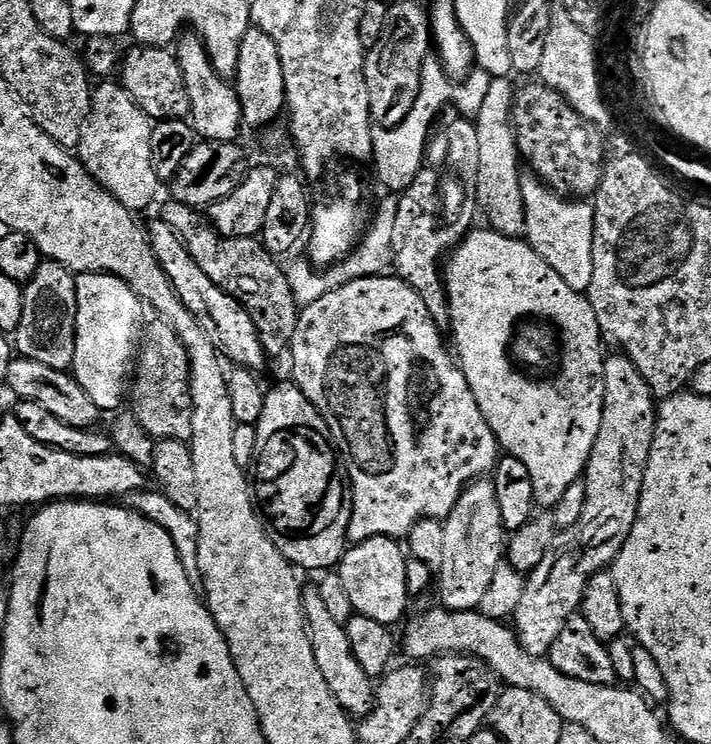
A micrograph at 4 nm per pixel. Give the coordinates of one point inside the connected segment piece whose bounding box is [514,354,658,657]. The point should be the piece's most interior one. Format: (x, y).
(613, 480)

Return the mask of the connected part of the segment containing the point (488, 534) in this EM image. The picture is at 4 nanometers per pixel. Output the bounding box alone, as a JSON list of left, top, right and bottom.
[438,478,506,612]

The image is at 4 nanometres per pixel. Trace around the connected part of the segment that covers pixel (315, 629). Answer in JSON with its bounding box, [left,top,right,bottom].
[303,587,376,718]

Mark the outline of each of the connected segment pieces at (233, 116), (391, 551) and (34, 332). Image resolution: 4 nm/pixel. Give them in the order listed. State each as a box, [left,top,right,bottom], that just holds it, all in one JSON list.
[[174,34,244,142],[338,536,410,626],[14,259,76,372]]

